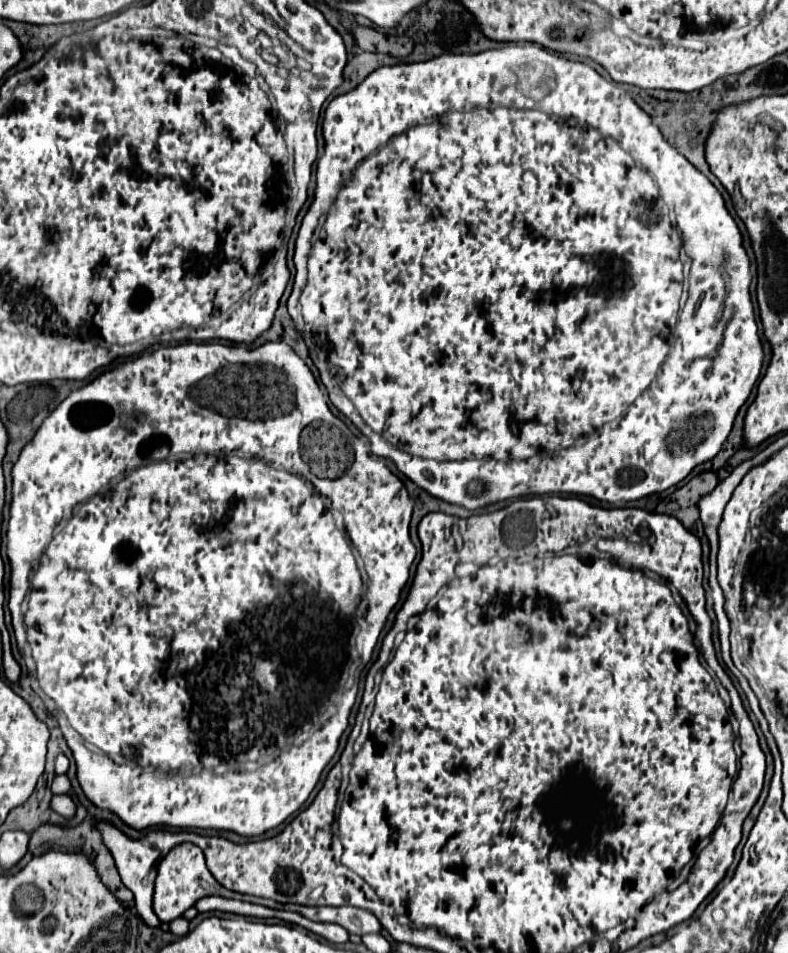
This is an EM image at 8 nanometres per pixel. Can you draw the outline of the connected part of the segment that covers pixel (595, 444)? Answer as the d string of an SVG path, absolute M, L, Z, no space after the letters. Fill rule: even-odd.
M535 43L505 45L505 47L489 49L489 51L483 51L483 53L475 53L475 55L441 55L441 57L435 57L435 59L429 59L429 61L419 61L419 63L397 63L397 65L391 65L391 67L379 67L377 71L367 75L367 79L357 89L353 89L353 91L349 91L349 93L345 93L345 95L341 95L341 97L337 97L329 103L329 107L325 111L325 121L323 121L323 137L325 137L325 153L317 163L315 199L313 199L313 205L309 207L307 215L303 217L299 237L297 237L295 243L295 268L297 272L287 307L289 307L289 315L295 321L297 329L299 329L299 311L303 315L305 325L301 327L301 335L303 335L307 347L309 347L309 355L311 355L315 367L321 373L321 383L327 387L331 403L371 441L371 451L377 457L391 459L403 475L407 475L415 485L425 489L429 495L443 499L443 501L449 501L449 503L463 505L467 509L479 509L479 507L495 503L495 501L524 498L528 495L543 495L543 493L593 495L593 497L597 497L601 501L609 501L609 503L633 501L633 499L641 499L641 497L647 497L647 495L653 495L653 493L661 493L661 491L677 485L679 481L683 481L691 473L691 469L695 465L705 463L719 453L723 441L727 439L727 435L733 427L733 419L735 419L739 407L751 395L751 389L753 389L753 385L759 377L761 363L763 363L763 347L761 347L761 339L759 339L759 333L757 333L757 323L755 323L751 295L749 295L749 283L751 283L749 257L743 249L743 239L741 239L739 227L737 227L735 219L729 215L721 193L713 187L713 183L705 175L701 175L681 153L677 153L661 137L661 133L659 133L657 125L651 121L651 117L621 87L617 87L613 81L603 79L587 63L557 57L557 53L549 53L541 45L535 45ZM639 129L645 129L645 139L637 135ZM679 257L691 257L691 261L693 261L690 269L691 285L695 285L695 291L699 295L699 297L695 297L700 301L700 303L695 301L697 305L709 303L709 296L711 295L703 295L703 293L711 293L711 287L714 291L714 288L723 285L725 291L727 291L721 317L715 325L717 341L715 341L715 353L711 357L701 357L699 355L699 343L695 341L695 337L691 337L691 333L681 335L681 329L679 329L681 313L677 321L677 311L679 311L681 283L683 283L683 265L681 265ZM699 419L705 419L709 425L707 423L697 425ZM685 429L687 429L689 439L683 437ZM669 437L673 437L673 447L689 445L689 441L691 441L691 447L681 451L681 453L673 453L673 451L669 451ZM471 481L477 481L481 485L475 495L469 495L469 491L467 491L467 485Z

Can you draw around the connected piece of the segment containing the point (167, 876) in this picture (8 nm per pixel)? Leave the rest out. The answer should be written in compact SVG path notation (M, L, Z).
M181 843L181 845L173 847L165 855L165 859L159 863L159 869L157 869L155 893L153 893L153 909L155 909L157 917L163 923L171 923L173 919L181 917L189 907L193 907L193 903L197 899L207 897L207 895L219 895L219 897L229 897L229 899L257 903L257 897L243 895L243 893L237 893L237 891L229 891L223 885L219 885L215 881L215 877L209 873L209 869L205 865L205 855L203 855L203 851L197 845L193 845L193 843Z

